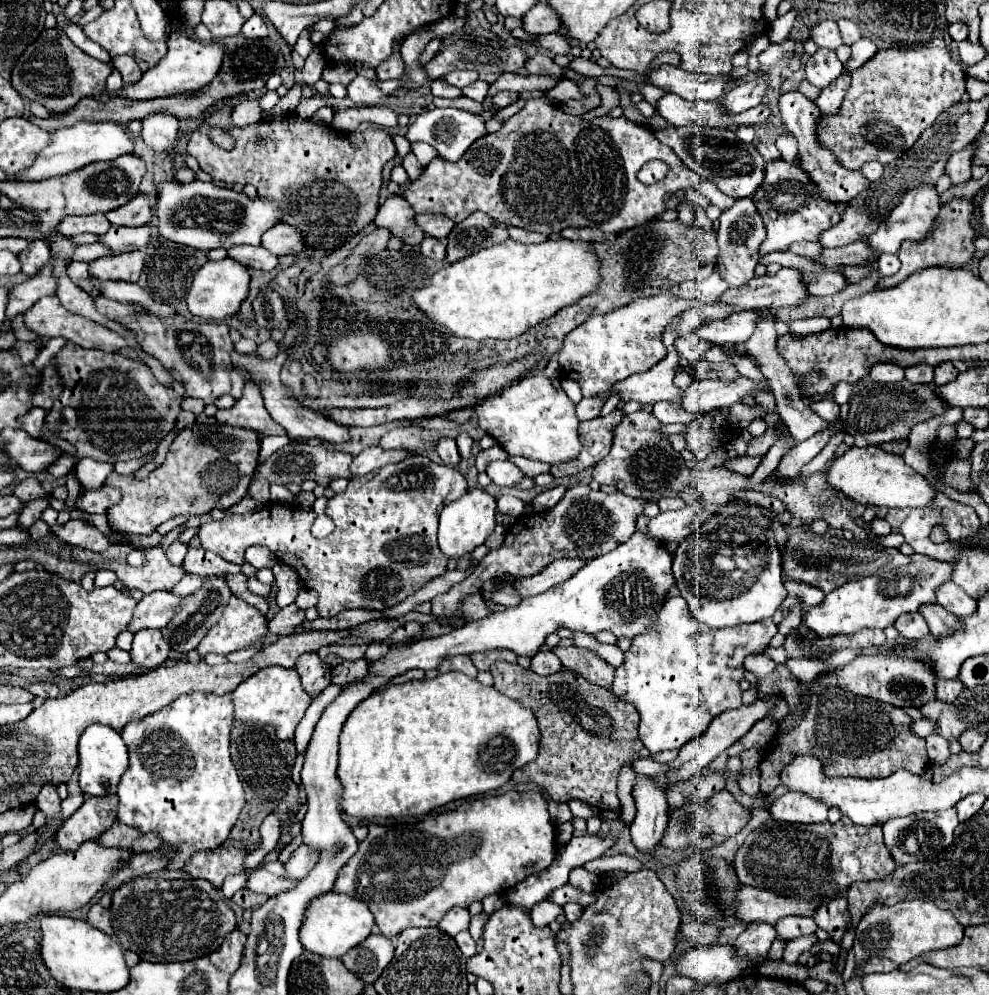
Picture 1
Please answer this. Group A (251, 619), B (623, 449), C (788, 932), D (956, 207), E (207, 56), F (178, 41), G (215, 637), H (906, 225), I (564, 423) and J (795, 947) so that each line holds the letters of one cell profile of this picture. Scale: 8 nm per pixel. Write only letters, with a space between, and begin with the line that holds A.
A G
B
C
D
E F
H
I
J

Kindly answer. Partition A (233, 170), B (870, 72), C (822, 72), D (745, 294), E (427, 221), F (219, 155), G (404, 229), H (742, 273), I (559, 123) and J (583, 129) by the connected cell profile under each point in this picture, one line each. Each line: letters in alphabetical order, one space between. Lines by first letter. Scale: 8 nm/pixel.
A F
B
C
D
E
G
H
I J

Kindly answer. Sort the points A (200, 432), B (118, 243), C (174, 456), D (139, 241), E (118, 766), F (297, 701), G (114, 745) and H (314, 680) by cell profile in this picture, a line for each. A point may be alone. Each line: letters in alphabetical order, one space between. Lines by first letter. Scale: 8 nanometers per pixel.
A C
B D
E G
F
H

